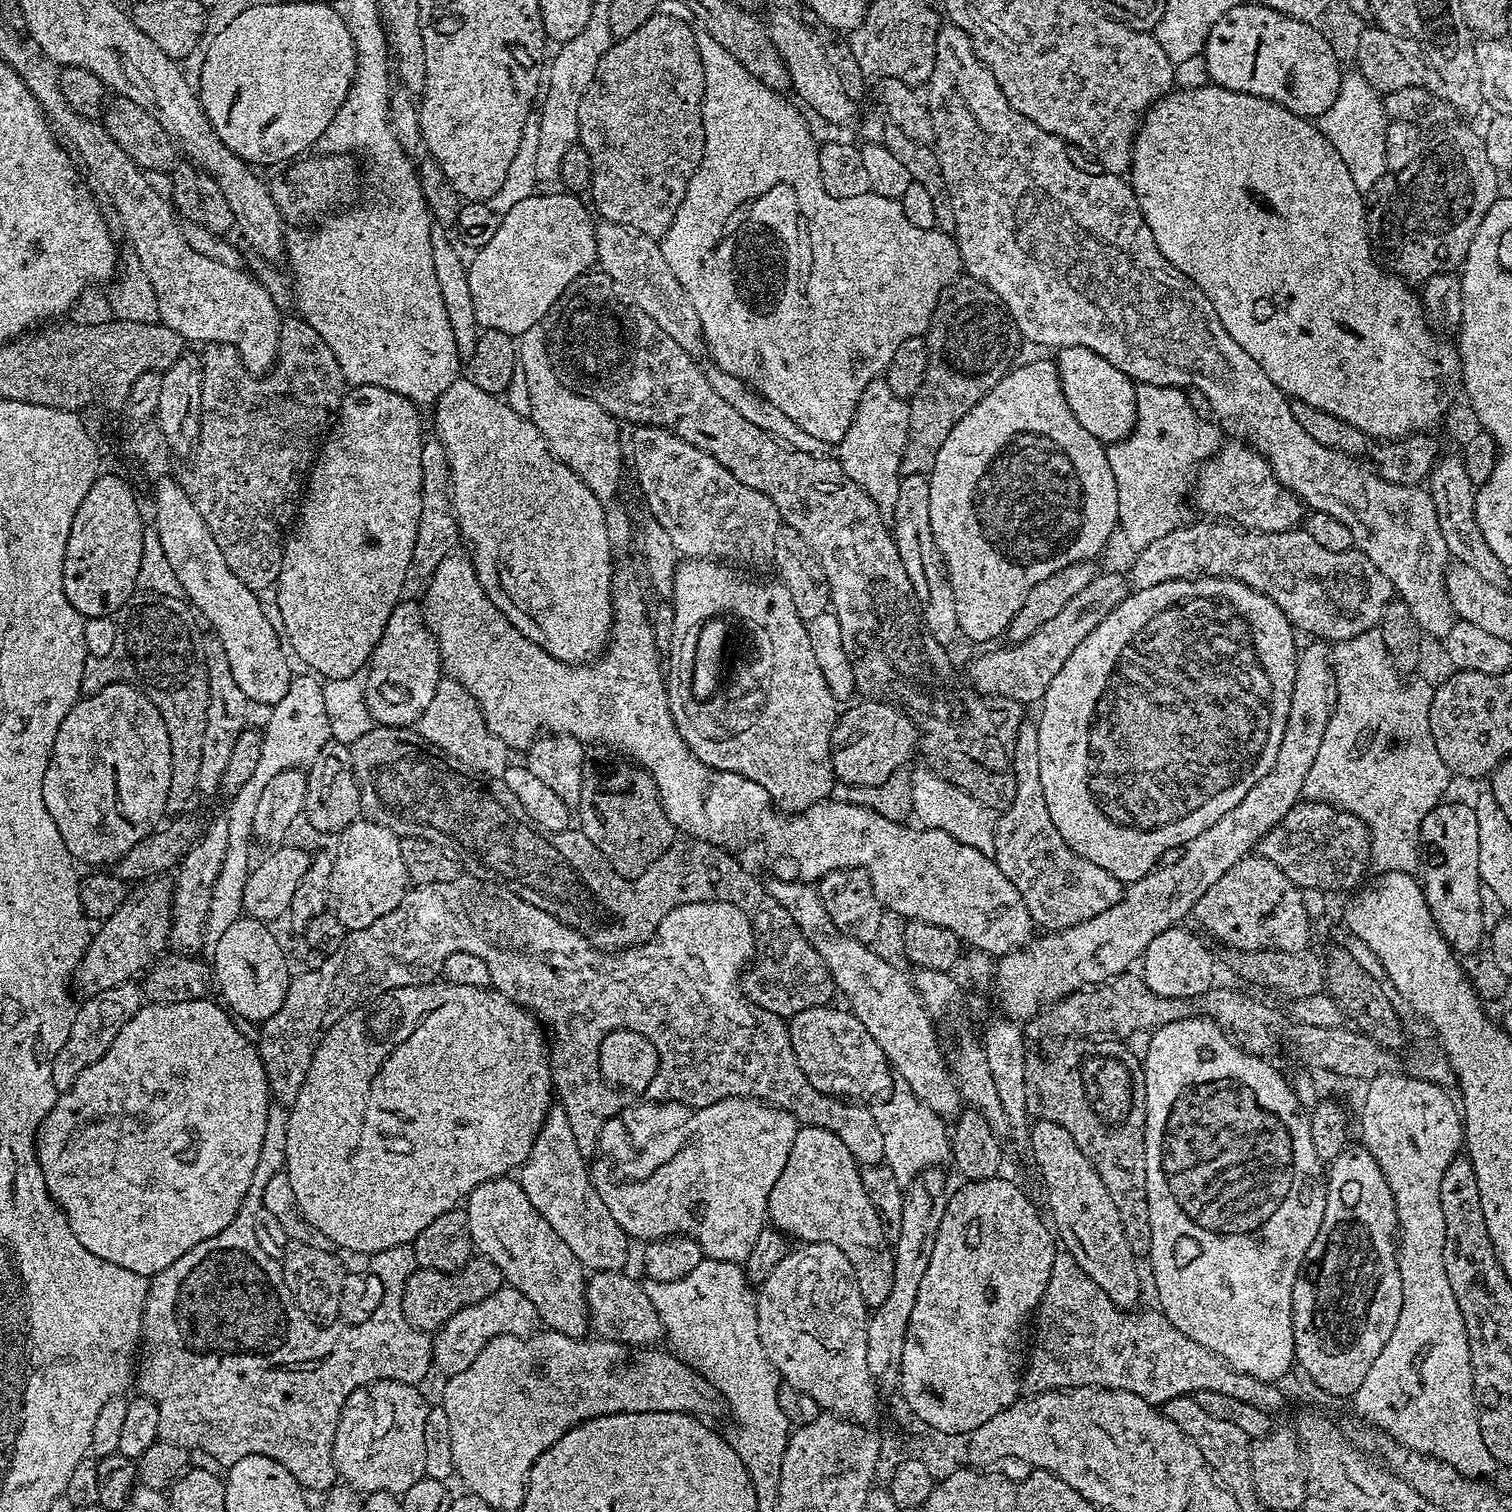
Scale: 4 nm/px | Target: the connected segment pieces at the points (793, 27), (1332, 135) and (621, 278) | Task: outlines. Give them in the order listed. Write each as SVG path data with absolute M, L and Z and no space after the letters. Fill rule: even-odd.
M776 12L766 20L766 31L773 46L785 63L789 74L791 91L796 91L799 103L805 109L817 112L828 124L852 124L856 120L857 101L851 100L838 86L838 77L830 70L830 62L826 62L826 54L822 54L822 46L815 32L800 21L799 15L792 12Z
M1351 71L1341 75L1338 98L1334 98L1334 106L1330 106L1326 114L1318 117L1318 127L1330 146L1338 150L1342 162L1346 162L1346 170L1350 170L1354 186L1367 194L1389 172L1386 166L1386 130L1390 121L1384 112L1381 93L1374 90L1360 71Z
M609 220L597 223L596 264L599 271L623 289L633 304L650 314L650 318L654 318L654 322L662 326L662 330L666 330L666 334L670 334L670 338L674 338L674 342L678 342L682 350L689 352L693 358L705 351L704 331L698 310L694 310L690 294L682 290L682 282L674 278L674 270L670 270L659 243L653 237Z

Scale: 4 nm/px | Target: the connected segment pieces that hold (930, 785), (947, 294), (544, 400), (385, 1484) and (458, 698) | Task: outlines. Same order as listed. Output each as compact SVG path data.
M927 766L911 769L912 777L912 816L915 817L923 827L942 830L950 834L958 842L966 846L974 846L974 850L982 850L982 854L995 857L996 847L996 825L994 816L984 805L979 804L970 794L958 790L946 778L942 778L937 772Z
M964 274L945 286L932 312L926 333L928 361L926 378L918 394L908 405L910 410L910 434L906 438L906 450L902 453L903 475L928 476L938 462L938 450L950 438L950 430L986 398L994 386L1013 367L1016 347L1022 344L1020 331L1006 310L1006 306L982 282Z
M543 323L530 326L530 330L526 330L518 338L518 366L522 374L526 374L526 387L530 389L530 418L534 426L538 426L538 430L546 438L553 456L557 456L588 487L590 494L594 494L594 498L598 498L601 502L615 501L616 491L620 488L620 471L626 468L626 452L625 449L624 452L620 449L621 425L616 417L602 410L598 402L579 396L574 390L562 386L548 355L549 343L550 336Z
M374 1380L372 1383L362 1386L358 1390L354 1390L354 1394L350 1394L350 1398L346 1398L346 1402L342 1406L342 1414L338 1418L338 1430L334 1434L334 1442L332 1443L332 1461L336 1467L336 1475L345 1484L355 1488L361 1494L369 1492L390 1492L393 1496L400 1498L406 1490L410 1490L410 1486L414 1486L414 1482L425 1479L424 1471L426 1470L426 1414L428 1413L429 1401L424 1401L424 1396L420 1393L421 1389L415 1384L403 1384L397 1380Z
M441 679L440 685L434 690L430 706L422 710L418 731L422 738L426 738L426 742L436 747L437 752L463 766L469 773L485 772L488 776L496 776L492 778L500 778L510 766L508 744L502 742L502 738L498 738L490 726L486 726L478 702L456 680Z

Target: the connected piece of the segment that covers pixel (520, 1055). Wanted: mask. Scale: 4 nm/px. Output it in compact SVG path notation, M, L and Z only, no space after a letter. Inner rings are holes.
M447 982L415 984L383 992L367 1007L353 1008L346 1013L329 1032L321 1035L306 1082L302 1082L302 1090L288 1114L284 1166L290 1186L294 1186L294 1198L301 1216L322 1230L329 1245L337 1249L349 1248L352 1252L365 1254L381 1252L390 1250L390 1246L411 1244L426 1226L439 1215L455 1209L482 1182L515 1173L530 1154L548 1109L554 1104L550 1044L547 1039L544 1041L544 1036L545 1029L533 1013L491 987L458 986Z

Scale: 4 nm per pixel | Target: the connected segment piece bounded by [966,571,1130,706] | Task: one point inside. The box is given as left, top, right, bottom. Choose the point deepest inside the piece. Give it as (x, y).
(1022, 672)

